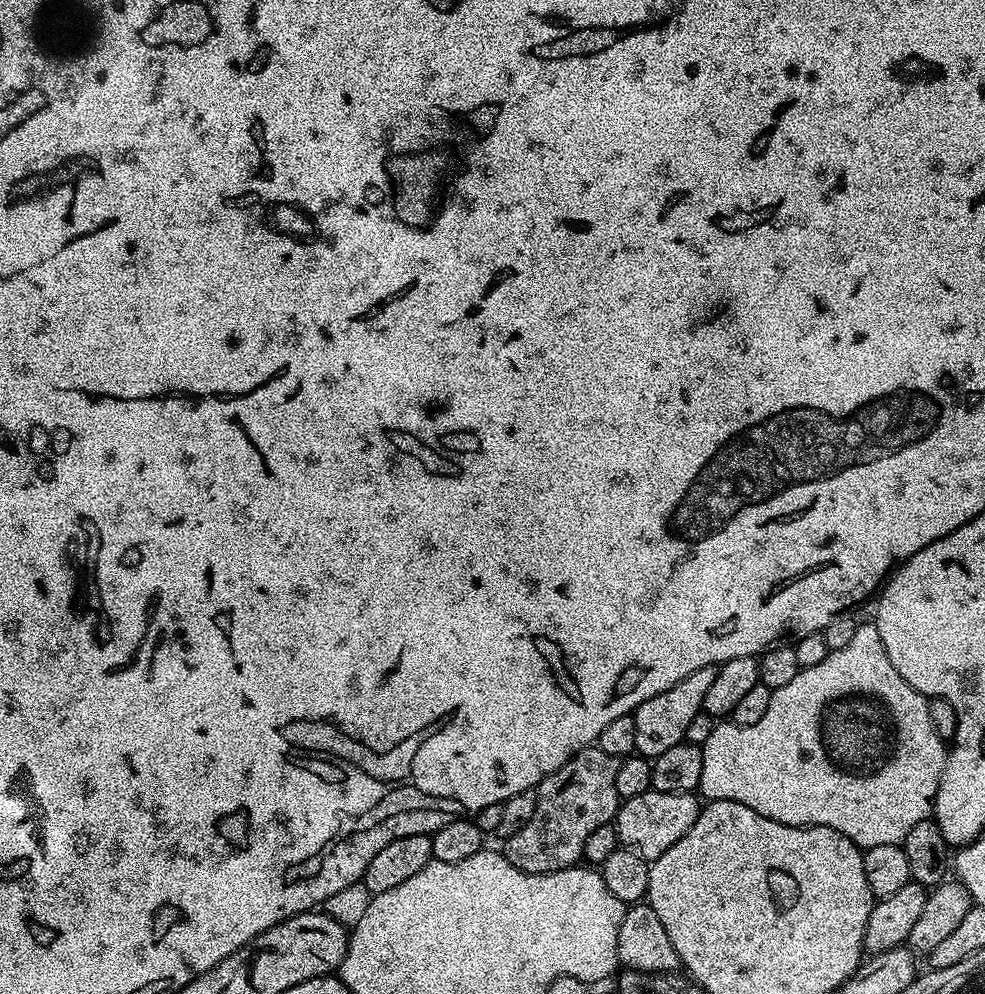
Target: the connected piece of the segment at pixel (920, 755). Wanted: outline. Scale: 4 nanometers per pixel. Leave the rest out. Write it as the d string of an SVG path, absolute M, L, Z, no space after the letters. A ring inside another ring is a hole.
M857 623L850 642L846 646L831 649L821 658L817 664L801 667L798 674L786 686L771 689L768 705L764 708L764 713L753 722L749 728L739 728L732 722L720 722L716 729L702 740L704 750L702 760L702 778L700 779L699 795L705 801L709 800L729 800L730 802L742 802L750 806L758 814L770 818L774 822L782 822L790 826L799 828L809 828L810 826L830 826L838 830L838 834L846 834L861 848L873 848L883 844L903 845L906 834L918 826L918 822L929 819L933 815L932 803L938 800L938 793L944 775L946 763L946 744L940 741L940 736L936 733L936 724L932 721L932 712L928 709L929 701L926 697L914 690L894 670L894 662L890 662L890 654L886 654L886 646L882 646L882 634L878 634L875 623Z

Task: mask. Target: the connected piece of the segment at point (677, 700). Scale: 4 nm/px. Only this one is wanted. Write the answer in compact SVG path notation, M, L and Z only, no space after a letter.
M703 668L694 670L694 674L686 674L682 682L670 686L670 690L662 690L662 694L654 694L654 698L646 698L631 713L634 718L634 742L636 752L641 757L655 758L658 754L666 754L670 746L678 746L685 743L688 727L696 720L696 715L701 715L706 690L714 682L716 668Z

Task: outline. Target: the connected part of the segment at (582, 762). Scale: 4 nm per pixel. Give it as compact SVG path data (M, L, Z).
M595 746L583 748L577 756L570 757L554 774L537 784L536 805L530 822L503 845L504 857L518 870L530 874L557 872L581 863L586 840L598 826L612 824L616 819L618 797L615 778L621 761Z

